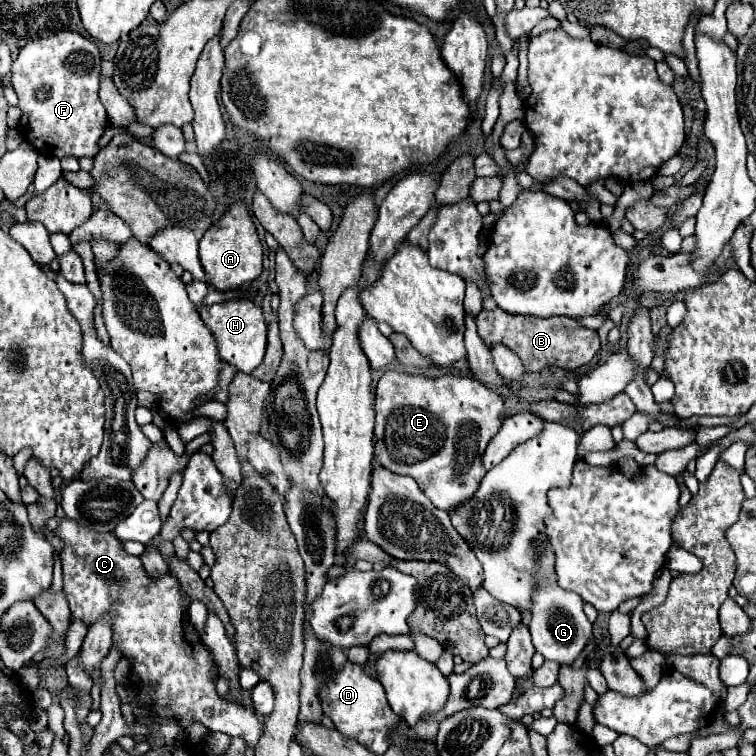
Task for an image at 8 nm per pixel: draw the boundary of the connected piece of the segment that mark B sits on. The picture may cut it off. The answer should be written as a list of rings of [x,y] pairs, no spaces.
[[[482,309],[476,317],[480,337],[486,343],[504,343],[510,347],[524,363],[526,371],[540,371],[546,365],[558,365],[558,367],[568,367],[576,369],[586,365],[596,351],[600,349],[600,339],[598,333],[592,329],[586,329],[578,325],[576,319],[570,317],[526,317],[526,315],[508,315],[502,309]]]

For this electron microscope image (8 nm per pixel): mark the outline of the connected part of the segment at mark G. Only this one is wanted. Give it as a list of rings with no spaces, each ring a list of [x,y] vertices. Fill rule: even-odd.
[[[540,583],[536,587],[532,601],[534,607],[532,607],[530,633],[536,651],[542,653],[544,659],[556,661],[560,665],[576,663],[592,637],[592,623],[582,611],[584,601],[576,593],[564,591],[558,585],[548,585],[548,583]]]

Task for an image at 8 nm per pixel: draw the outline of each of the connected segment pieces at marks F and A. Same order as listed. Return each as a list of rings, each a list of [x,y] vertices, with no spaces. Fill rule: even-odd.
[[[60,31],[50,37],[40,37],[30,43],[26,43],[20,49],[18,59],[12,63],[12,87],[18,95],[18,107],[22,109],[22,123],[20,133],[26,141],[30,141],[38,153],[46,157],[94,157],[98,153],[98,139],[104,133],[104,127],[108,125],[106,111],[98,99],[98,81],[100,75],[100,51],[98,47],[74,33],[74,31]]]
[[[234,203],[228,213],[204,233],[200,239],[200,263],[206,271],[208,285],[218,291],[238,289],[262,273],[262,245],[244,203]]]

